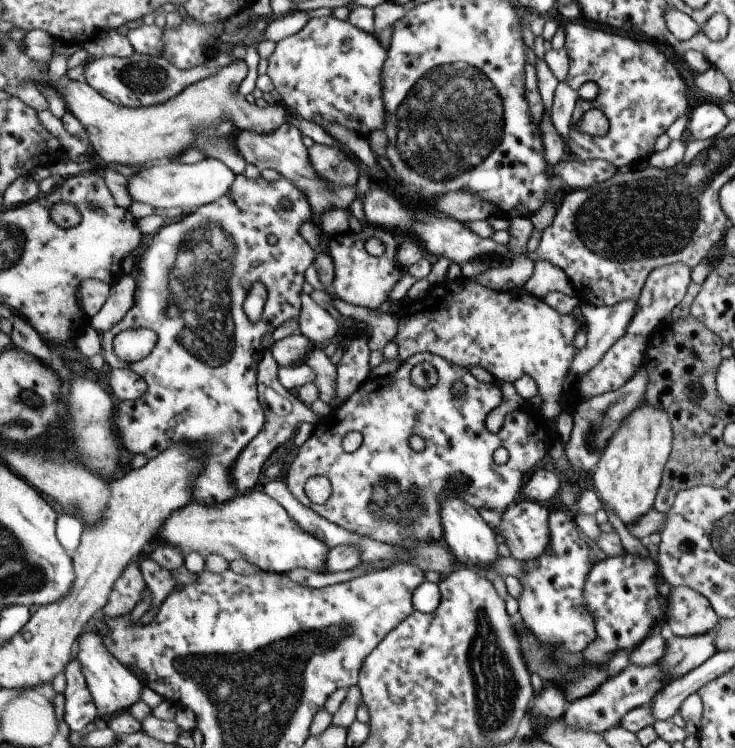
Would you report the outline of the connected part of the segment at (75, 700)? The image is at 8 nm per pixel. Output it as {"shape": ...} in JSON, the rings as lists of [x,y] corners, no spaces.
{"shape":[[[77,657],[73,659],[70,666],[64,672],[67,678],[65,721],[73,731],[83,732],[89,724],[93,723],[97,716],[91,690],[83,676],[81,662]]]}

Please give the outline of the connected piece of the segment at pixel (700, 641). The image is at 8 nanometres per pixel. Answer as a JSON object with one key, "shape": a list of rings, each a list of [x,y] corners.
{"shape":[[[703,632],[697,636],[669,636],[665,652],[656,664],[667,676],[667,683],[700,666],[716,653],[713,646],[714,632]]]}

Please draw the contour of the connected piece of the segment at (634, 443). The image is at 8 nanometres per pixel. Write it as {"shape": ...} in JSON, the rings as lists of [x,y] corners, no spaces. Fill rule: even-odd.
{"shape":[[[641,402],[637,410],[609,436],[603,456],[599,460],[597,472],[590,475],[589,484],[599,496],[605,510],[612,511],[622,524],[629,526],[646,515],[654,506],[655,496],[661,486],[663,468],[671,451],[670,424],[664,410],[653,408],[647,402]]]}

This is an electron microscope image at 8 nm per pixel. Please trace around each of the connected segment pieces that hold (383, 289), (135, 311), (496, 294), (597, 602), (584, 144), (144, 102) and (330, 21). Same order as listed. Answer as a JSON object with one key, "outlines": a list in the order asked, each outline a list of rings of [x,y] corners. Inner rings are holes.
{"outlines":[[[[364,223],[361,232],[351,231],[349,234],[333,236],[331,242],[329,242],[329,253],[333,258],[336,269],[333,290],[337,297],[353,306],[381,310],[383,304],[388,303],[393,288],[397,286],[399,280],[403,279],[406,272],[397,262],[398,249],[401,243],[402,241],[399,237],[396,237],[394,232],[368,223]],[[372,237],[381,240],[383,246],[385,246],[385,252],[381,256],[371,256],[365,250],[365,242]]],[[[245,174],[237,175],[231,192],[227,192],[221,200],[205,204],[197,212],[186,214],[183,219],[163,226],[153,236],[138,264],[137,294],[133,308],[120,324],[102,334],[103,355],[109,367],[112,370],[129,368],[148,383],[145,396],[119,404],[115,424],[121,432],[125,448],[133,455],[140,452],[153,456],[166,452],[167,448],[179,442],[201,446],[207,452],[205,470],[195,480],[191,492],[193,501],[205,506],[225,504],[239,494],[231,472],[255,436],[265,428],[266,410],[257,394],[261,340],[301,314],[305,272],[311,264],[314,265],[317,254],[299,230],[311,220],[314,220],[314,214],[307,196],[287,178],[269,182],[263,176],[249,179]],[[283,199],[289,200],[288,208],[281,205]],[[271,235],[277,237],[277,243],[272,247],[267,242]],[[255,282],[265,286],[268,297],[261,319],[253,324],[243,310],[243,302]],[[133,328],[155,330],[159,338],[148,358],[129,363],[120,360],[115,354],[114,342],[122,331]]],[[[463,275],[457,280],[447,280],[438,286],[431,286],[422,299],[402,306],[396,317],[398,333],[394,336],[394,341],[398,345],[398,357],[401,362],[407,362],[415,354],[431,352],[458,366],[483,366],[495,379],[508,383],[514,384],[523,376],[533,376],[543,398],[542,412],[553,416],[563,411],[560,402],[564,396],[565,380],[575,362],[575,356],[579,354],[575,338],[581,334],[584,326],[570,314],[557,312],[547,304],[547,300],[531,295],[531,292],[524,289],[495,291]]],[[[624,552],[606,557],[593,567],[585,588],[585,604],[597,622],[597,638],[583,652],[587,662],[606,666],[617,652],[631,652],[651,632],[653,624],[663,621],[667,583],[657,578],[657,566],[649,557],[639,558]]],[[[577,23],[566,25],[565,35],[570,57],[570,74],[566,82],[575,90],[589,81],[598,86],[596,99],[581,98],[577,104],[571,140],[567,141],[570,155],[580,160],[600,159],[609,162],[615,169],[647,160],[654,152],[655,140],[689,110],[683,80],[665,56],[647,42],[631,38],[621,40],[617,34],[607,34]],[[593,109],[603,112],[607,118],[608,130],[603,136],[583,134],[575,128],[585,112]]],[[[135,52],[135,54],[133,54],[133,56],[129,56],[126,58],[118,58],[117,56],[101,56],[100,58],[93,58],[91,61],[88,62],[88,65],[86,66],[86,68],[84,70],[84,77],[85,77],[86,81],[88,82],[88,84],[91,84],[91,86],[93,86],[93,88],[95,88],[95,90],[97,90],[97,92],[101,93],[103,97],[107,98],[107,100],[113,101],[114,104],[117,104],[118,106],[125,106],[126,108],[140,108],[140,107],[145,107],[145,106],[155,106],[155,104],[163,104],[163,102],[167,102],[167,100],[171,100],[171,98],[176,98],[177,96],[179,96],[179,94],[181,94],[181,92],[183,92],[183,90],[186,90],[189,86],[192,86],[193,84],[196,84],[197,82],[201,82],[201,80],[211,78],[211,76],[215,76],[215,74],[217,74],[217,72],[219,72],[219,70],[221,70],[221,68],[225,68],[225,66],[229,66],[229,64],[233,64],[233,62],[237,62],[238,60],[243,60],[243,59],[235,58],[229,54],[215,53],[215,54],[211,54],[210,59],[207,60],[207,62],[205,62],[205,64],[201,64],[201,66],[197,66],[197,68],[191,68],[191,70],[179,70],[179,68],[177,68],[177,66],[174,66],[169,60],[166,60],[164,57],[148,56],[147,54],[140,54],[139,52]]],[[[329,15],[310,19],[299,34],[277,43],[274,53],[268,58],[267,75],[272,80],[279,103],[283,107],[295,111],[302,118],[322,128],[329,126],[331,122],[341,122],[343,126],[366,138],[373,130],[384,130],[387,124],[382,77],[387,58],[388,50],[381,45],[377,35],[363,32],[353,24]]]]}

